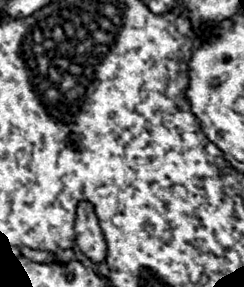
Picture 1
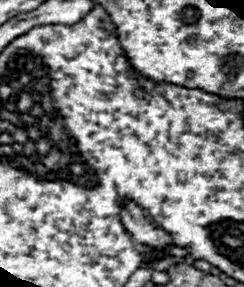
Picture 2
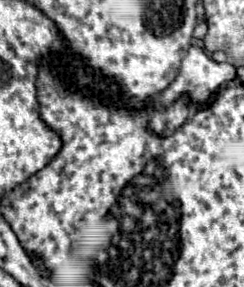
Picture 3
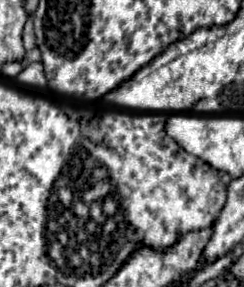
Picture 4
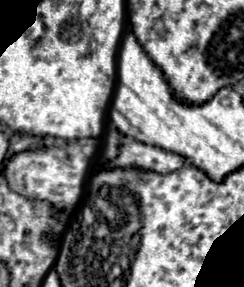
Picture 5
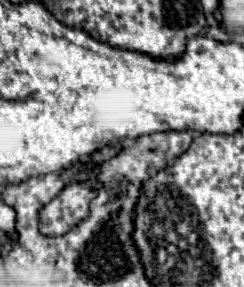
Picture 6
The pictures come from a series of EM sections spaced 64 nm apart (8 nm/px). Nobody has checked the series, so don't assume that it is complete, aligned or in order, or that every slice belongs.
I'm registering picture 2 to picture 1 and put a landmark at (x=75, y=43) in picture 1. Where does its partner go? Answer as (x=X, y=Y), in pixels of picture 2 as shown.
(x=22, y=96)

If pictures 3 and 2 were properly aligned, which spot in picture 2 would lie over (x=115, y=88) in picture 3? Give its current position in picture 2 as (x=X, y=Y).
(x=173, y=169)

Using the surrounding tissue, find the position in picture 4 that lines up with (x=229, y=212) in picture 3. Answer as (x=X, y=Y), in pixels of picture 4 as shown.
(x=2, y=196)

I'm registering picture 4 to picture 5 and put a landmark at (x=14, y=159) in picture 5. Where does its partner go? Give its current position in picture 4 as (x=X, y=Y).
(x=215, y=197)

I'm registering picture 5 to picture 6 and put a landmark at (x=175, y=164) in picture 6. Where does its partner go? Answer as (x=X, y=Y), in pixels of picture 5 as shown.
(x=147, y=185)

